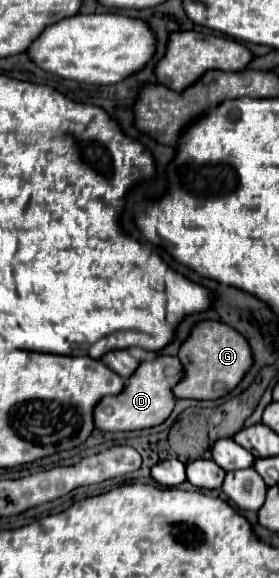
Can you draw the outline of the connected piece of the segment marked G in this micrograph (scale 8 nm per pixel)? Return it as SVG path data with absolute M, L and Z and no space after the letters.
M203 320L193 324L187 340L179 346L179 360L183 364L183 378L177 386L173 386L175 398L195 398L195 400L215 400L231 392L239 380L249 370L253 358L251 348L245 338L235 332L231 326Z

